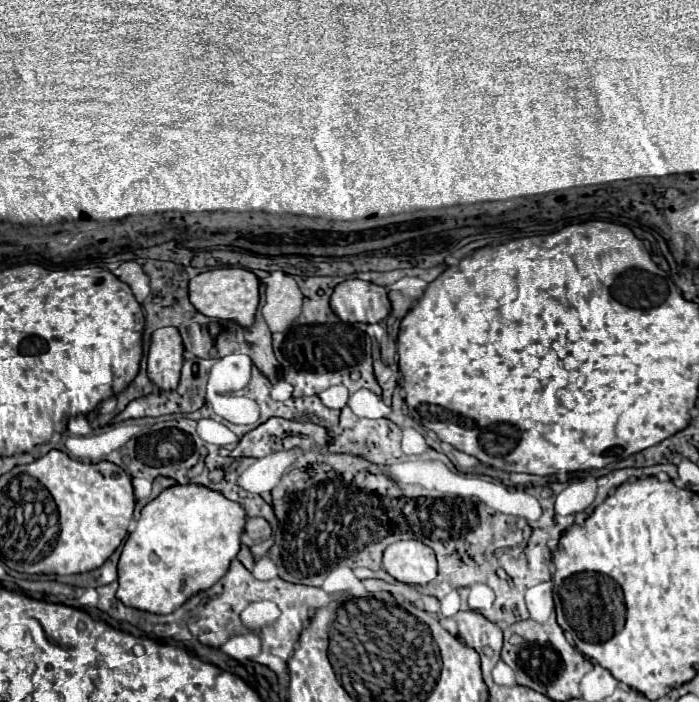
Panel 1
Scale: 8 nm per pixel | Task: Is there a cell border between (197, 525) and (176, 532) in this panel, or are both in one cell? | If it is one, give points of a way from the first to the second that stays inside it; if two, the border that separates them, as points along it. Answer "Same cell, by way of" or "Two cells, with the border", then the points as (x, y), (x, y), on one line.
Same cell, by way of (184, 526)

